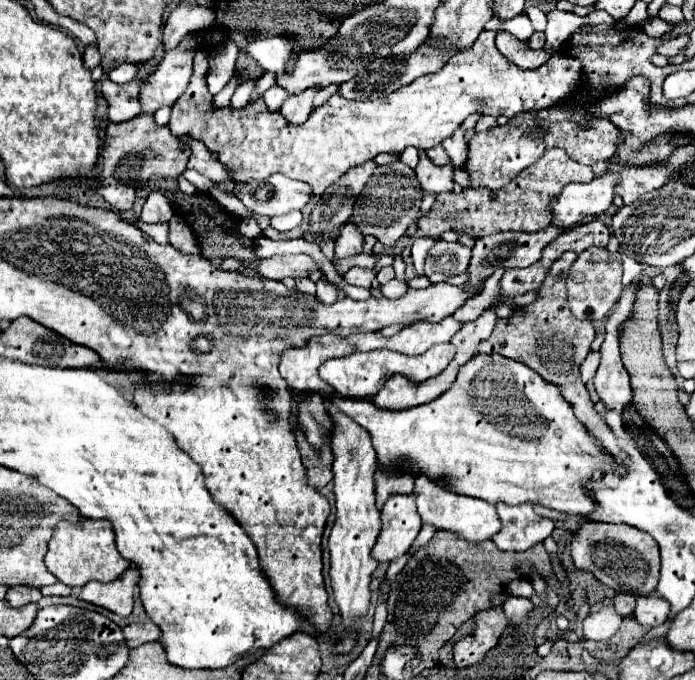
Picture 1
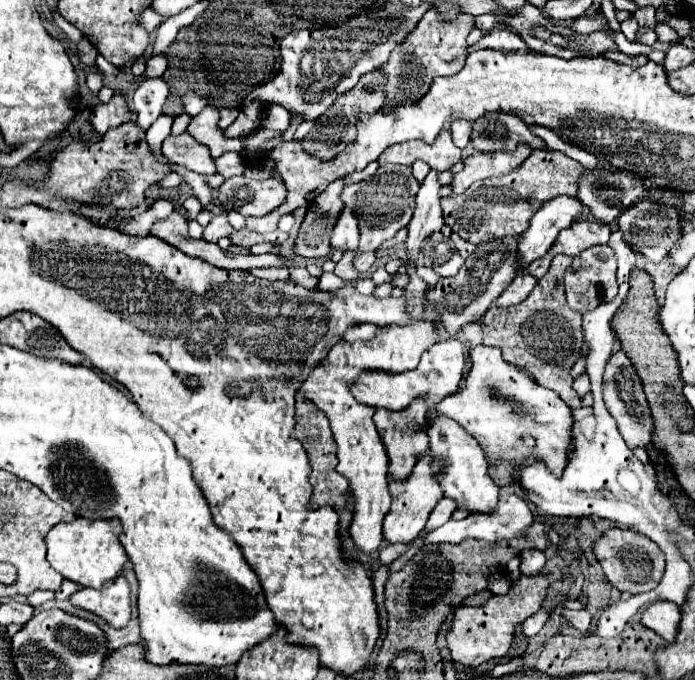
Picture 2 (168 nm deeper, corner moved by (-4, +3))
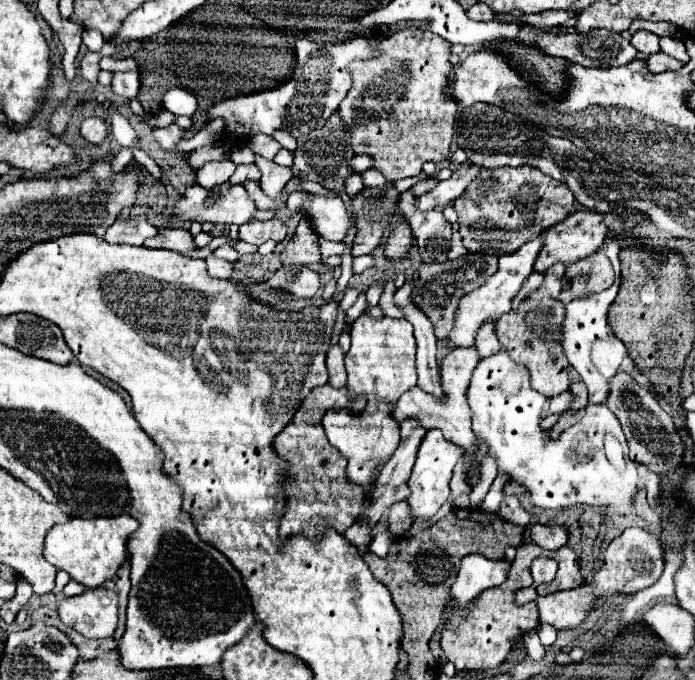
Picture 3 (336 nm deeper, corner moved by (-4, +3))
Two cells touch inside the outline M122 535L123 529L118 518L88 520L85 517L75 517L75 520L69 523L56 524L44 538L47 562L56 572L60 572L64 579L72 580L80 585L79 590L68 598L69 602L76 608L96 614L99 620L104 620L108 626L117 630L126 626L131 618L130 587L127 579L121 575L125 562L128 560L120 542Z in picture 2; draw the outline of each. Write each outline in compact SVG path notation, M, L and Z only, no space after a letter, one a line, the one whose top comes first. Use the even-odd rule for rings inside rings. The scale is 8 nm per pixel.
M75 517L75 520L69 523L56 524L44 538L47 562L56 572L60 572L64 579L76 582L80 587L100 588L103 583L117 578L128 560L120 542L122 535L123 529L118 518L88 520L85 517Z
M121 574L103 583L100 588L79 587L68 598L76 608L96 614L98 619L119 630L131 618L130 589L127 579Z

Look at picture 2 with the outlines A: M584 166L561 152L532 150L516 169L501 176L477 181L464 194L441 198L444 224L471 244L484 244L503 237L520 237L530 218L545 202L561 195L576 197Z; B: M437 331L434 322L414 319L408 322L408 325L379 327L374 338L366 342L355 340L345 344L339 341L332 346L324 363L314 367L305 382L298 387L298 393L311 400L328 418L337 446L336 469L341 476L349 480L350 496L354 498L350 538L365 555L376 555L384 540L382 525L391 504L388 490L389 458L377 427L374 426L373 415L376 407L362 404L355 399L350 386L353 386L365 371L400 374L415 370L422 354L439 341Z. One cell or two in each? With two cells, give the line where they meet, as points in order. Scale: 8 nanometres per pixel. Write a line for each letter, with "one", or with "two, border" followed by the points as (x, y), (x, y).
A: one
B: one

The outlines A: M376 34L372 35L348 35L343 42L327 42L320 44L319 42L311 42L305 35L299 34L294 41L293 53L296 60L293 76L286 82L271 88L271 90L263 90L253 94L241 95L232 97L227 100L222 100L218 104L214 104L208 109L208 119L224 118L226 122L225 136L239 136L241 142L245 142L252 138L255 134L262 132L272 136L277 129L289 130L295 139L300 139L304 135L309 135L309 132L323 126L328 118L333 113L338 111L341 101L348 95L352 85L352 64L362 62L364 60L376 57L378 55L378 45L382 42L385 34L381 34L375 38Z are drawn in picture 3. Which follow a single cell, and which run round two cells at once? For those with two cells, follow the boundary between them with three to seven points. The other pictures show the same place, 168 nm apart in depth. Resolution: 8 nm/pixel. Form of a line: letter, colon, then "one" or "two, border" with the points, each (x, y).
A: one

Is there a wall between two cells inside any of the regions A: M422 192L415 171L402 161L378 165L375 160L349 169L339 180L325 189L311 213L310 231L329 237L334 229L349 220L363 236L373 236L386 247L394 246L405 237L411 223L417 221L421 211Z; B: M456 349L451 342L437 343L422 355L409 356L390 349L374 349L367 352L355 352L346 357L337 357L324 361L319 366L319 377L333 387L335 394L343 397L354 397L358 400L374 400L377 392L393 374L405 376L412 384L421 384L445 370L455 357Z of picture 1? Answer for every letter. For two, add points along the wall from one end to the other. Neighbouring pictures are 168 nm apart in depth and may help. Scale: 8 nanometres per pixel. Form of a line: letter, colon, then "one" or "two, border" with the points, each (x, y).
A: two, border (380, 167), (374, 171), (360, 190), (354, 201), (349, 220)
B: one

